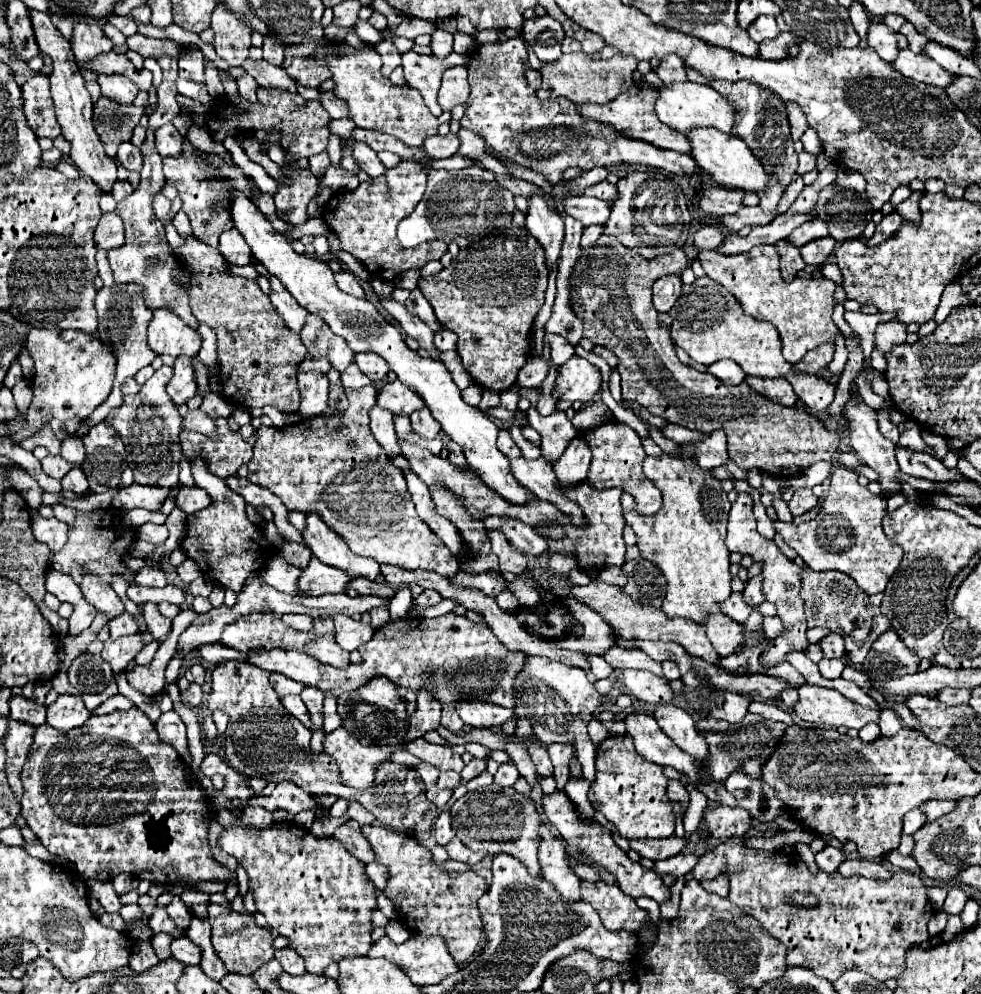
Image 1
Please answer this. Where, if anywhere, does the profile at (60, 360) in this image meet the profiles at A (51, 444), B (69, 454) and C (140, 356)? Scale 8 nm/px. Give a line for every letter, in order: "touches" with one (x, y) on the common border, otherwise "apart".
A: touches (40, 430)
B: touches (68, 436)
C: touches (113, 379)

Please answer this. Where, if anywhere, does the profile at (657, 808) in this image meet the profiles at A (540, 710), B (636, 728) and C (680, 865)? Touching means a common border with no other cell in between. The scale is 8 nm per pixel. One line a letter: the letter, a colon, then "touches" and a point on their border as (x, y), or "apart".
A: touches (594, 765)
B: touches (640, 754)
C: apart

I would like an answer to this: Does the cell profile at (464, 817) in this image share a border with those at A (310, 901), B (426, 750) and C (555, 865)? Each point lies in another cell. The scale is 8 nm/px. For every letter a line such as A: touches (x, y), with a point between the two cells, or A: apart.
A: apart
B: apart
C: touches (538, 850)

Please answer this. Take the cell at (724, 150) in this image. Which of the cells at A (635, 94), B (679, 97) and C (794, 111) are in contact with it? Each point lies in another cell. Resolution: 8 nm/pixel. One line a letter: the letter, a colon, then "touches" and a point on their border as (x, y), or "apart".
A: touches (690, 143)
B: touches (710, 127)
C: apart

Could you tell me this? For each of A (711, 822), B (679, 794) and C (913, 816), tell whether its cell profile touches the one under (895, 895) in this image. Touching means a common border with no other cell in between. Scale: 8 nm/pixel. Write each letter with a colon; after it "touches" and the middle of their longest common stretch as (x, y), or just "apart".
A: touches (737, 837)
B: apart
C: apart

